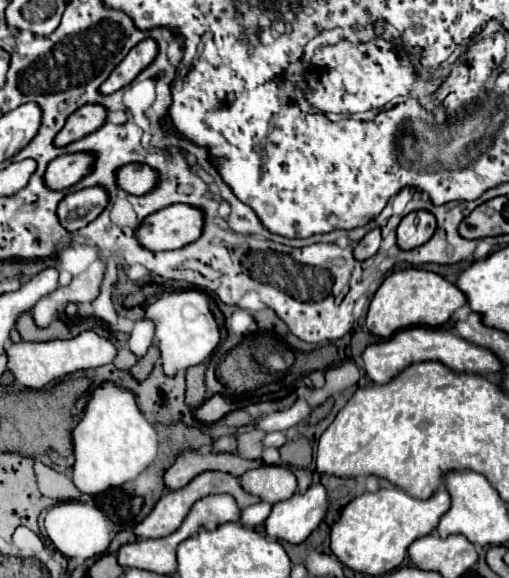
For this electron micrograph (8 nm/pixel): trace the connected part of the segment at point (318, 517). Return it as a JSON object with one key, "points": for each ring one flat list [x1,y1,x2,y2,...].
{"points":[[310,485,306,493,294,493,290,499,276,503,272,507,272,513,264,521,264,531,272,539,302,543,320,525,324,515,326,515,326,489,322,485]]}

